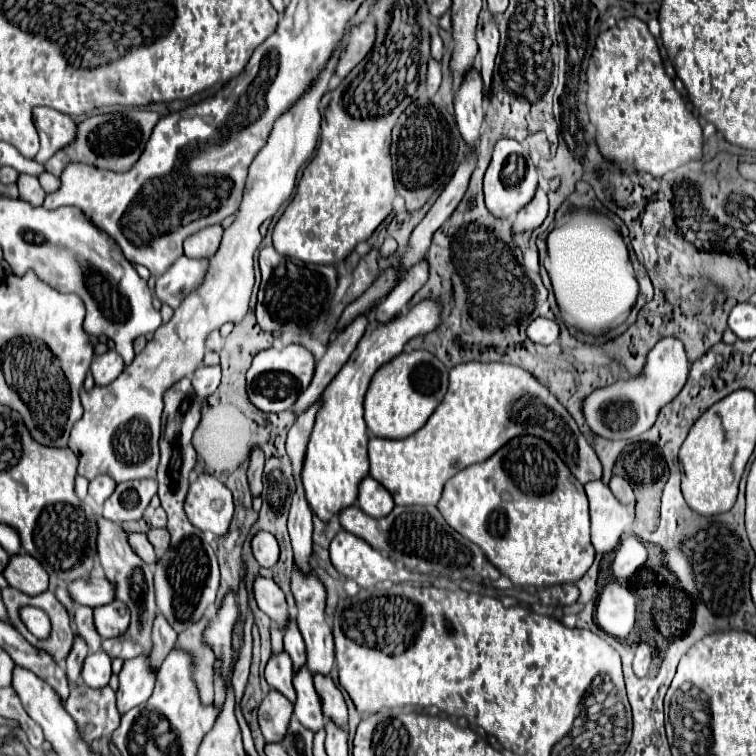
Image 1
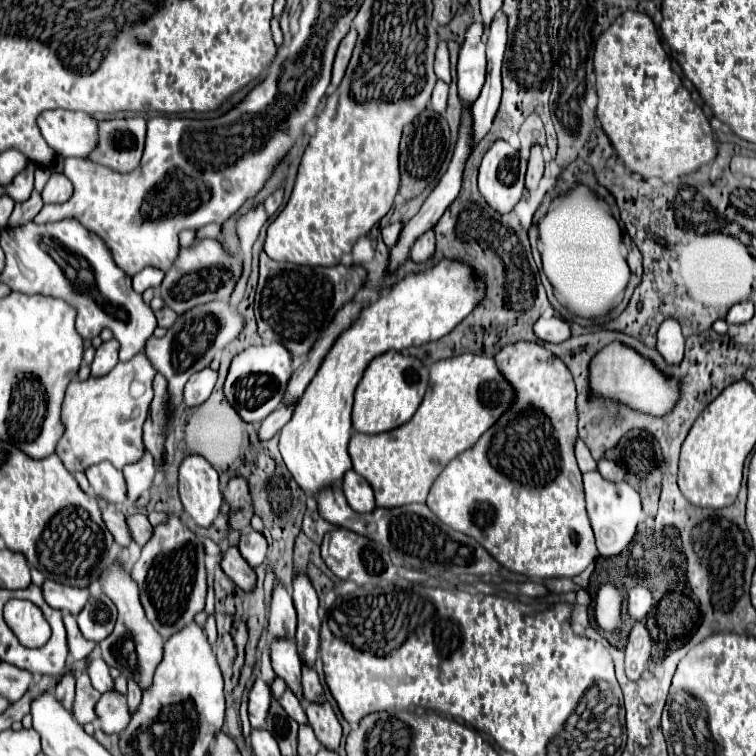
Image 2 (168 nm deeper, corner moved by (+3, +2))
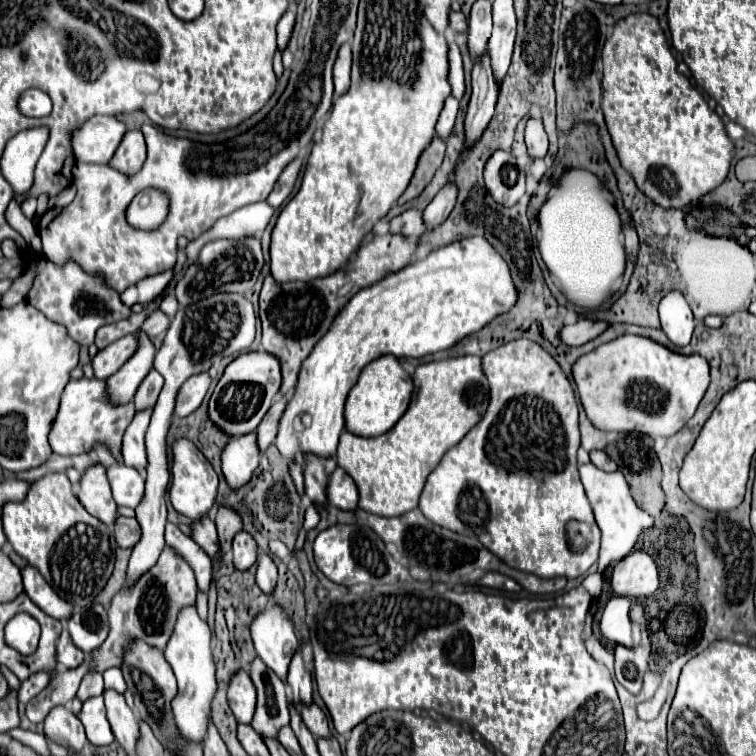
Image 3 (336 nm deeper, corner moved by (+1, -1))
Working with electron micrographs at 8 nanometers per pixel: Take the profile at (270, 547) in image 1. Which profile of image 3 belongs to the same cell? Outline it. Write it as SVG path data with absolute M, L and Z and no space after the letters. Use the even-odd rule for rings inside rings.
M238 532L234 536L234 542L232 542L232 562L234 562L234 568L236 570L248 570L252 564L256 564L256 556L258 556L258 546L256 542L252 540L250 534L246 532Z

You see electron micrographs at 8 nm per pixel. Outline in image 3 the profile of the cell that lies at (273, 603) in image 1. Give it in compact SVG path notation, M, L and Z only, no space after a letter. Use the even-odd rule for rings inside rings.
M202 516L200 520L194 520L190 524L192 528L192 540L210 556L214 558L218 552L218 532L214 526L214 520L210 520L208 516Z

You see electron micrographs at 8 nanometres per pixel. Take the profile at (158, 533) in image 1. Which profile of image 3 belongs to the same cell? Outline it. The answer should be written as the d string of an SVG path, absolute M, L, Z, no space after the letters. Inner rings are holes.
M118 516L114 522L114 538L120 548L132 548L140 538L140 528L134 518Z

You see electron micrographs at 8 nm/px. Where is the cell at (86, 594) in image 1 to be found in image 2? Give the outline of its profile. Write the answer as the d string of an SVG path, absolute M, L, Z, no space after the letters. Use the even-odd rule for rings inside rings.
M46 581L42 585L42 591L44 591L44 599L48 601L50 607L68 611L72 615L78 615L90 597L88 589L72 589L68 585L60 585L56 581Z

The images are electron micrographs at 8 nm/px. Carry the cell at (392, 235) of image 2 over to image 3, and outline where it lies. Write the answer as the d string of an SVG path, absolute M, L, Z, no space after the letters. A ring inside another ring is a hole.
M412 208L412 210L406 210L402 212L400 216L396 216L392 222L390 222L390 232L396 232L396 234L404 234L406 238L420 238L424 232L426 232L426 224L422 220L422 212Z

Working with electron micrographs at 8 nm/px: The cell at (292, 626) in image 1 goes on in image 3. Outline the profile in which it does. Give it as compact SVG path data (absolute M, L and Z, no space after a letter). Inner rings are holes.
M260 552L258 554L258 568L256 568L256 584L264 590L264 592L272 592L274 584L276 584L276 578L278 578L278 570L276 570L276 564L272 562L270 554L266 552Z

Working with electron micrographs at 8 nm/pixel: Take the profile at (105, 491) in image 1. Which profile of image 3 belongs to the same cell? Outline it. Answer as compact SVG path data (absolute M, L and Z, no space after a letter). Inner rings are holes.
M116 464L108 468L108 480L112 486L112 494L118 506L128 506L136 508L142 502L144 496L144 474L138 470L126 466L126 464Z

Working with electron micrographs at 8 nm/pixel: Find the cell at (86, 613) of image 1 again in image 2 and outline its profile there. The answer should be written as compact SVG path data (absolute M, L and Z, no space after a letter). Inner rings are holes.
M64 613L64 625L66 625L66 633L68 633L68 647L70 647L72 659L84 661L96 649L96 643L88 641L86 637L80 635L80 627L76 625L76 615Z

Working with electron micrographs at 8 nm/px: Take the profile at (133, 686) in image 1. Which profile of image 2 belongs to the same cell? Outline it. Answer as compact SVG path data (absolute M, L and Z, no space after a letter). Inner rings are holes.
M116 689L112 693L104 693L96 703L96 713L104 733L120 733L130 721L126 695L118 693Z

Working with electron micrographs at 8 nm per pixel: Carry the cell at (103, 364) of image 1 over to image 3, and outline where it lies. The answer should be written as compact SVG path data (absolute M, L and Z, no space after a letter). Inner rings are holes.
M126 334L124 338L100 350L92 360L96 378L100 380L110 378L114 372L118 372L118 368L122 368L122 364L126 364L126 360L130 360L130 356L134 356L136 350L138 350L136 334Z

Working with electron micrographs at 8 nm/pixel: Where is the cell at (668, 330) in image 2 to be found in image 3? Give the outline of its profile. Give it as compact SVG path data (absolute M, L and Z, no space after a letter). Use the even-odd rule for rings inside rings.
M678 290L668 292L660 300L658 312L660 312L662 330L676 346L684 346L686 342L690 342L696 322L694 322L692 310L688 306L688 300L684 298L682 292L678 292Z

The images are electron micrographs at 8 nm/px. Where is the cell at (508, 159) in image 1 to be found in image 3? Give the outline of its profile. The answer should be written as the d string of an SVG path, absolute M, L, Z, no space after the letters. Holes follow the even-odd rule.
M496 150L484 168L486 188L502 206L514 206L524 194L524 174L510 152Z

